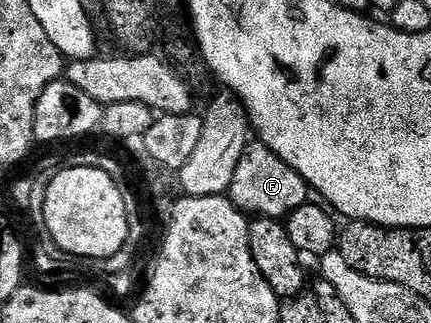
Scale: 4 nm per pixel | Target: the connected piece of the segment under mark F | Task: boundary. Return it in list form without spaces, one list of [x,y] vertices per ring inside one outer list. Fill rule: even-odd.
[[[253,139],[239,159],[227,196],[235,208],[246,215],[284,219],[307,204],[311,197],[311,190],[303,175],[295,171],[295,167],[279,159],[279,155],[275,155],[275,151],[271,151],[271,147],[267,147],[260,139]]]

